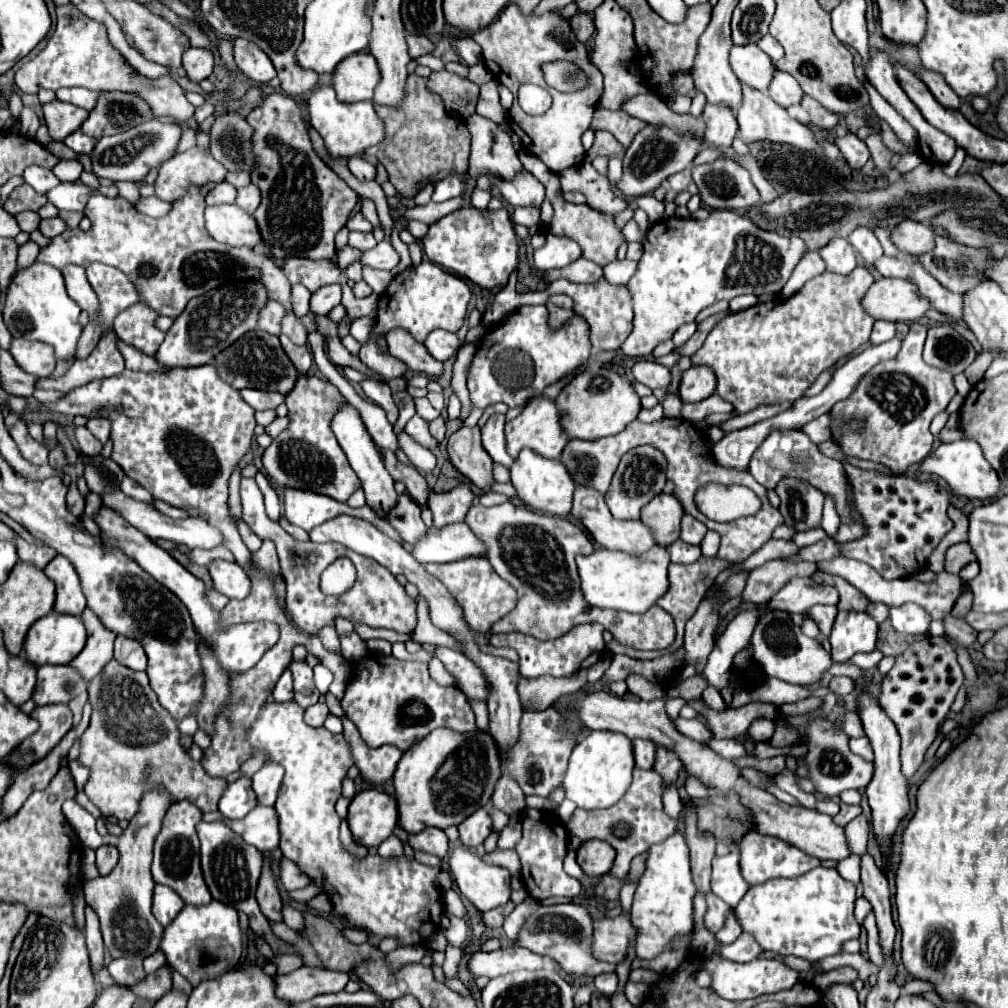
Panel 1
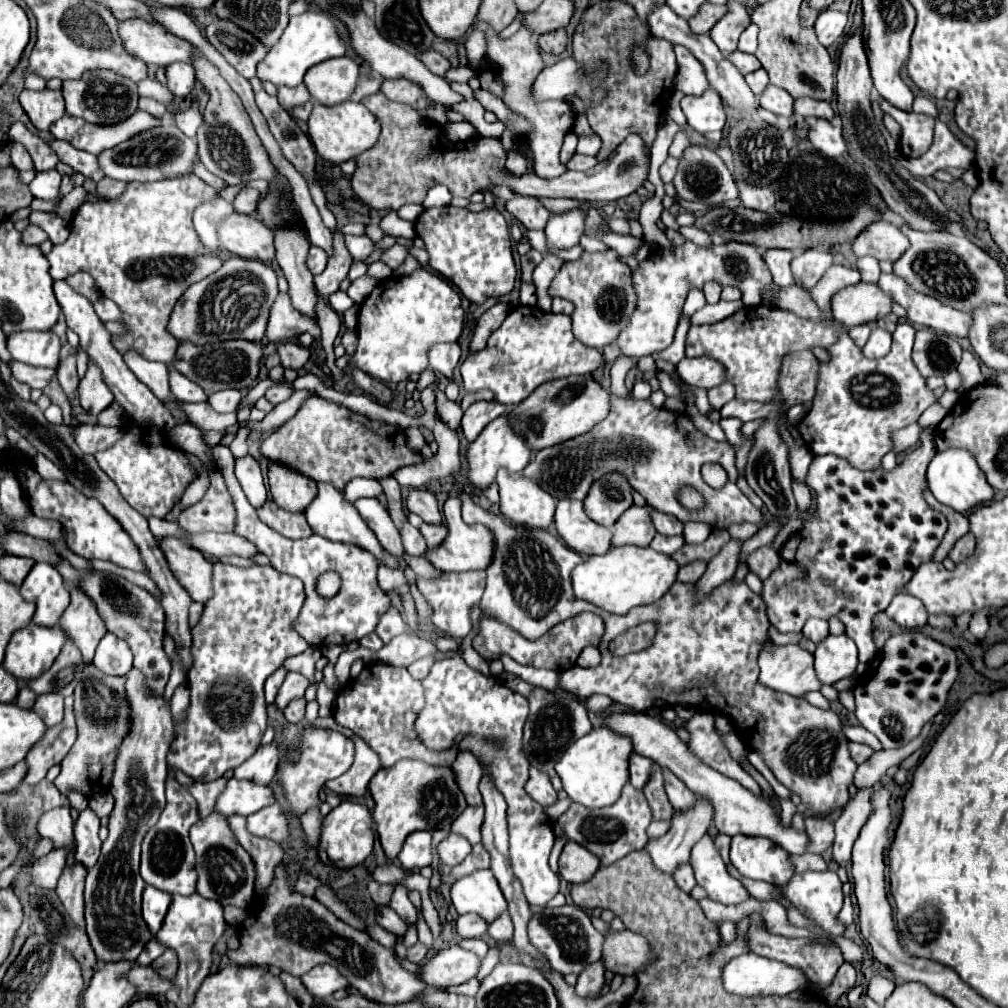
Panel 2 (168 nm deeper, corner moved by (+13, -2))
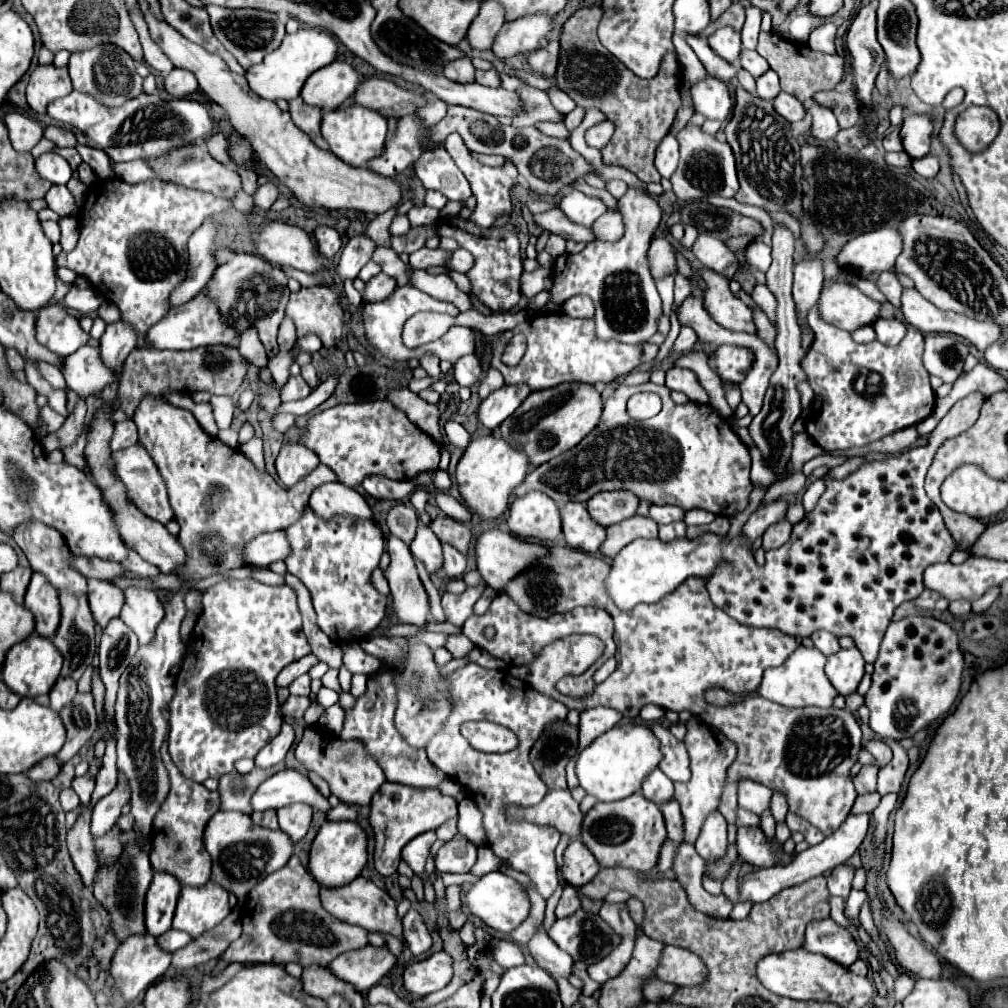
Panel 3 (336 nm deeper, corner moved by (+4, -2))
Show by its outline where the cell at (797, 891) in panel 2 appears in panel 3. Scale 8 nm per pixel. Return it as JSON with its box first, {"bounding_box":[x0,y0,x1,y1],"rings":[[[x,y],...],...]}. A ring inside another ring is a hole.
{"bounding_box":[827,864,855,900],"rings":[[[839,864],[837,868],[831,870],[831,876],[827,880],[827,888],[833,896],[841,896],[843,900],[851,892],[851,882],[855,876],[855,866],[853,864]]]}

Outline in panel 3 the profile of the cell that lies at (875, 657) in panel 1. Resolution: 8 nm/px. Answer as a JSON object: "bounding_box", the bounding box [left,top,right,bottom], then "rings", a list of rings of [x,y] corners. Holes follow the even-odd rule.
{"bounding_box":[605,392,985,662],"rings":[[[979,392],[959,400],[931,432],[925,446],[913,446],[895,454],[893,458],[869,462],[841,482],[827,482],[825,494],[817,500],[815,508],[793,526],[791,538],[781,548],[767,552],[763,568],[757,566],[751,544],[743,534],[731,540],[727,536],[719,538],[719,534],[703,534],[703,538],[693,540],[677,538],[675,542],[637,538],[635,542],[627,544],[611,564],[613,568],[605,582],[609,596],[621,610],[631,610],[641,602],[659,602],[665,594],[679,588],[687,578],[695,576],[707,582],[707,590],[715,606],[725,610],[737,622],[747,626],[779,628],[785,634],[801,638],[811,636],[815,630],[827,630],[835,636],[851,636],[865,662],[875,662],[895,608],[905,600],[917,598],[925,590],[923,570],[933,562],[949,560],[951,552],[957,548],[957,542],[943,524],[939,508],[927,498],[923,482],[937,448],[977,422],[983,400],[985,396]]]}

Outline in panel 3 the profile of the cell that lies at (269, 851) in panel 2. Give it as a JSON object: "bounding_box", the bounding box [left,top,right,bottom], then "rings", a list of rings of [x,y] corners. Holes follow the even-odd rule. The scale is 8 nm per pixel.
{"bounding_box":[251,810,277,828],"rings":[[[263,810],[263,812],[253,812],[251,814],[253,822],[259,826],[267,828],[277,828],[277,810]]]}

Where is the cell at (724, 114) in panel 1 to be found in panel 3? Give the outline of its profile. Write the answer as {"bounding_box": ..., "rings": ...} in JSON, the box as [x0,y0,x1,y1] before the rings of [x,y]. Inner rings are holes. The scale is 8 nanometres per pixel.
{"bounding_box":[691,78,733,122],"rings":[[[703,78],[703,82],[697,82],[691,86],[691,98],[695,104],[695,110],[705,114],[709,120],[721,120],[725,122],[731,116],[733,100],[725,86],[725,82],[719,82],[717,78]]]}

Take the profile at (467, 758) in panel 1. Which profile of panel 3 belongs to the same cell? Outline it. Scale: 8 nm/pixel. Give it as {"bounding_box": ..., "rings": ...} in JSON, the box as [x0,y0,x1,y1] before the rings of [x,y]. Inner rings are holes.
{"bounding_box":[369,782,457,876],"rings":[[[385,782],[371,802],[369,824],[373,828],[375,850],[373,850],[373,864],[381,876],[391,876],[397,872],[397,864],[401,860],[401,850],[407,842],[415,836],[435,830],[445,820],[457,816],[457,802],[451,796],[443,796],[437,788],[427,790],[413,790],[409,786]]]}

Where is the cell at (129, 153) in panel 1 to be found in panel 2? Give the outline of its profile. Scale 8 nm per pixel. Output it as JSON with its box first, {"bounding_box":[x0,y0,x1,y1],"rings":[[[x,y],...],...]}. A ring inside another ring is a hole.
{"bounding_box":[98,126,196,182],"rings":[[[158,126],[154,130],[146,130],[128,138],[110,150],[98,154],[98,166],[104,176],[122,182],[154,182],[164,178],[176,178],[186,172],[192,172],[192,164],[196,160],[196,140],[188,138],[176,126]]]}

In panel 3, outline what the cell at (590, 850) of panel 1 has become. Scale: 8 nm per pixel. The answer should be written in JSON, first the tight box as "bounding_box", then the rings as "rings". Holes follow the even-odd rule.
{"bounding_box":[561,840,601,888],"rings":[[[573,840],[567,846],[567,850],[563,854],[563,866],[561,866],[561,872],[563,872],[563,878],[567,884],[581,888],[595,878],[599,868],[601,868],[599,862],[587,850],[587,846],[583,846],[581,840]]]}

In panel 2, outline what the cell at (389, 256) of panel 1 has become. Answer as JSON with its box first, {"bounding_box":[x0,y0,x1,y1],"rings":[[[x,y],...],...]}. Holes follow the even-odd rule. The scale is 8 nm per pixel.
{"bounding_box":[382,244,408,270],"rings":[[[394,244],[392,248],[388,248],[384,254],[382,254],[382,262],[386,264],[386,266],[390,266],[392,270],[396,270],[402,262],[404,262],[404,258],[406,258],[408,254],[406,254],[406,246],[400,246],[400,244]]]}

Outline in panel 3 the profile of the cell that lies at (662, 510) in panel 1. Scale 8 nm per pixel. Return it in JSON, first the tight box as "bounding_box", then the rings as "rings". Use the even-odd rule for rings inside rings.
{"bounding_box":[599,514,657,558],"rings":[[[635,514],[635,518],[627,518],[615,526],[607,526],[605,532],[607,538],[599,546],[599,552],[607,558],[615,558],[621,548],[633,542],[635,538],[657,538],[657,524],[651,522],[651,518]]]}

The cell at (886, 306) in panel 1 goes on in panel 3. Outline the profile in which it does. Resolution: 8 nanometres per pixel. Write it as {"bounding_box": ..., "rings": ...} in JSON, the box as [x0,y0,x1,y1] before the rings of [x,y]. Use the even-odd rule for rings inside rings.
{"bounding_box":[817,284,879,332],"rings":[[[831,284],[821,290],[817,302],[819,314],[825,322],[839,326],[841,330],[853,332],[861,326],[873,324],[879,318],[879,302],[867,298],[859,288],[849,284]]]}

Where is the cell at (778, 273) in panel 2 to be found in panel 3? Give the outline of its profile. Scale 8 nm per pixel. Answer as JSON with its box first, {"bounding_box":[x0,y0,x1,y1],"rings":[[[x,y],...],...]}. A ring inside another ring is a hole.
{"bounding_box":[745,240,771,273],"rings":[[[753,240],[747,248],[745,248],[745,256],[751,268],[760,270],[764,273],[769,269],[771,264],[771,248],[765,246],[761,240]]]}

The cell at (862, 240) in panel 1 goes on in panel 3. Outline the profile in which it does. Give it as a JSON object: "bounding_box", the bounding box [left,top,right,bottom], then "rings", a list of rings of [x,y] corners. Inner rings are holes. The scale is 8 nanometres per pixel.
{"bounding_box":[877,272,903,308],"rings":[[[883,272],[883,274],[879,274],[877,286],[879,286],[879,290],[885,294],[885,298],[887,298],[893,306],[901,308],[903,286],[899,284],[899,280],[897,280],[897,276],[895,276],[893,272]]]}

